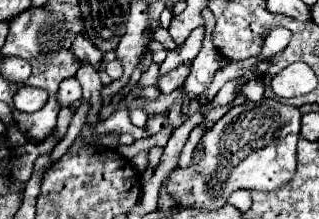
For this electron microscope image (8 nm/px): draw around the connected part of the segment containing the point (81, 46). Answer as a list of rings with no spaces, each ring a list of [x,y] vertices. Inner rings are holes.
[[[81,32],[81,34],[75,36],[75,40],[73,40],[73,44],[71,44],[71,52],[73,52],[79,60],[91,62],[95,68],[99,66],[101,58],[103,58],[103,52],[101,52],[95,44],[91,44],[91,40],[85,36],[85,32]]]

